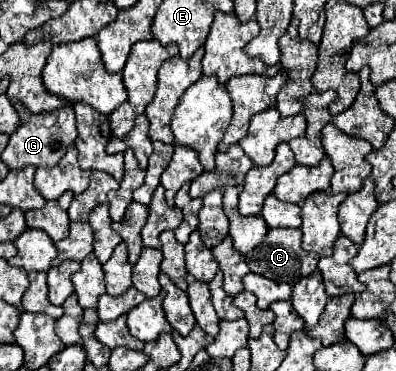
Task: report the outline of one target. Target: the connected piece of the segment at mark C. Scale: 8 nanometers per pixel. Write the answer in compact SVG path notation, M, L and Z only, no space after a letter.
M275 228L267 232L267 238L251 252L245 256L245 262L251 272L261 274L265 278L271 278L275 282L287 282L295 284L305 276L311 276L317 270L317 260L313 252L305 252L301 248L301 230L299 228Z

